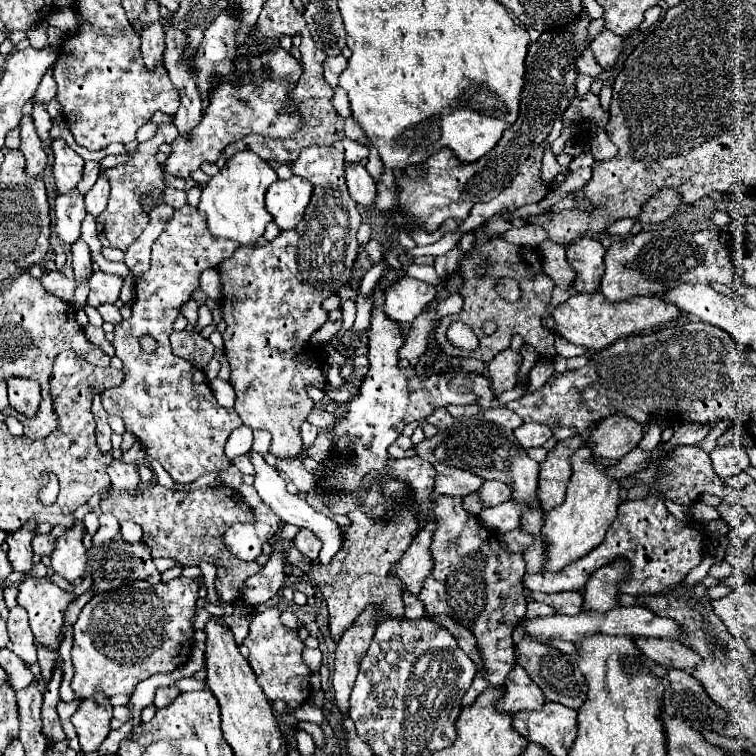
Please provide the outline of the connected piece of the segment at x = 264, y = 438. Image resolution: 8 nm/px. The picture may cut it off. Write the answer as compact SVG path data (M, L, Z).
M254 431L254 445L252 449L266 455L268 449L270 449L270 441L272 441L272 435L270 431Z

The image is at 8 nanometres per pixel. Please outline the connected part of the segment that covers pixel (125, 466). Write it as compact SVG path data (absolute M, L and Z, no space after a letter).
M114 459L108 465L108 475L112 479L112 489L126 489L132 491L136 489L136 485L140 483L140 475L138 475L138 467L134 463L124 463L120 459Z

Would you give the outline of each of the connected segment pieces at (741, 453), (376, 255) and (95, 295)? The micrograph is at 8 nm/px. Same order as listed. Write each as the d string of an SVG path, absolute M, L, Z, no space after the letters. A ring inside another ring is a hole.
M726 445L726 447L716 447L710 453L712 467L720 479L730 479L738 471L746 471L750 467L748 453L742 445Z
M370 239L368 243L360 245L360 251L362 251L362 253L366 253L366 255L372 259L372 263L374 263L374 265L378 265L378 263L384 259L382 243L380 243L380 241L376 241L376 239Z
M94 271L90 275L90 295L88 305L98 307L102 303L116 303L124 279L118 275L108 275L104 271Z

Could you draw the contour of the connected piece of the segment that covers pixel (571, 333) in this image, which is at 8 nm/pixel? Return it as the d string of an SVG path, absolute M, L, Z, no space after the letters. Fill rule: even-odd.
M578 293L572 295L568 301L560 303L552 317L554 317L554 331L562 337L566 337L570 343L574 345L582 345L588 349L606 349L612 343L616 343L618 339L628 337L630 333L640 333L648 327L654 327L658 323L670 321L678 315L678 307L674 307L672 303L664 303L660 297L650 297L650 295L636 295L632 299L624 299L618 303L608 301L604 295L596 293Z

